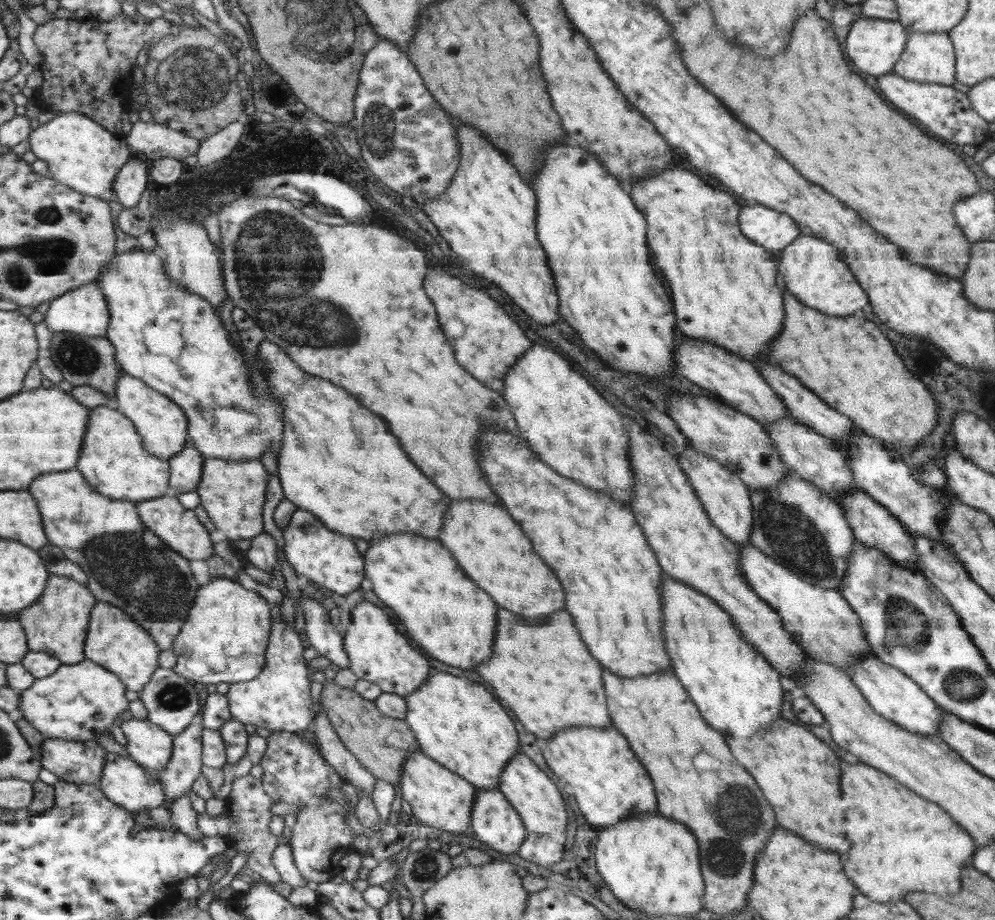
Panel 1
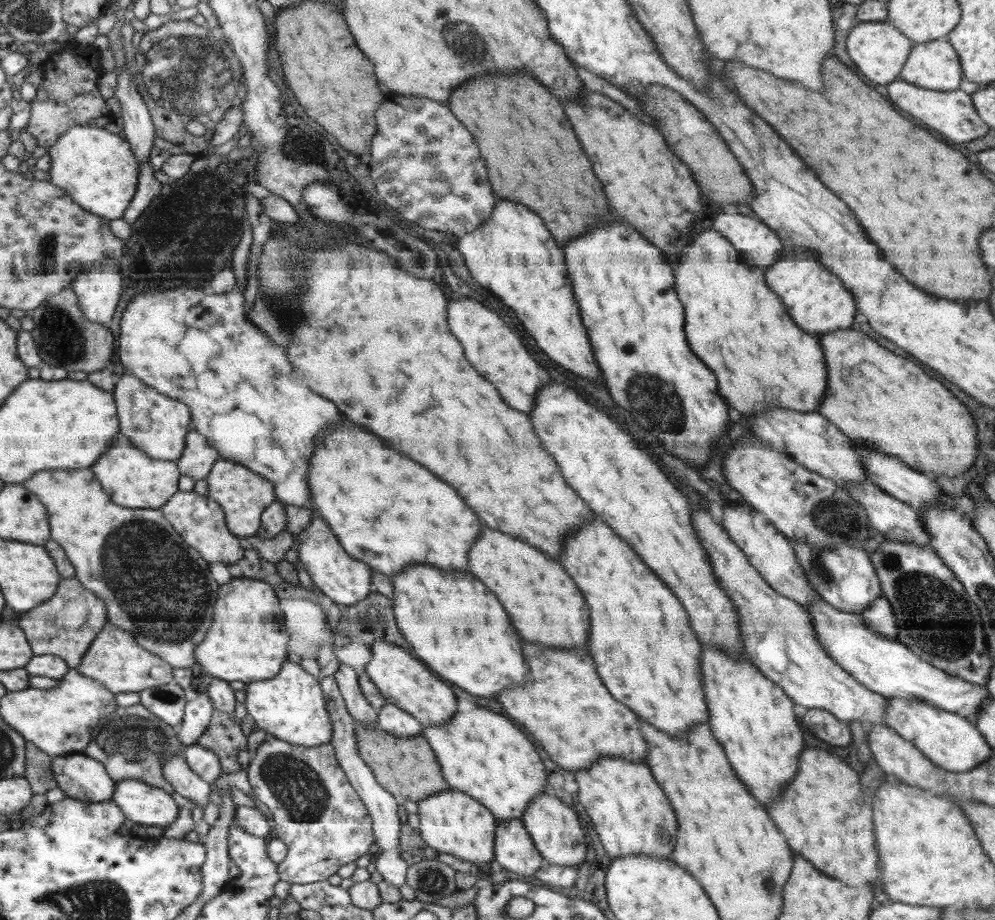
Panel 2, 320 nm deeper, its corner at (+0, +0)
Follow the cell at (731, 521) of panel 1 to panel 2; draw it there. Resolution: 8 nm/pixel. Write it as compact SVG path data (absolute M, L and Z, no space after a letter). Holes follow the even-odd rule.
M730 503L724 507L724 524L725 530L747 555L750 564L756 567L756 570L776 591L804 608L811 605L813 597L819 600L820 596L805 577L801 564L795 560L796 554L792 542L769 521L769 518L764 516L764 513L758 512L747 503Z

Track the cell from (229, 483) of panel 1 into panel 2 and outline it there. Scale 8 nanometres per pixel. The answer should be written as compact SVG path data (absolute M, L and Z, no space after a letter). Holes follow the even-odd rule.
M220 459L206 478L208 498L214 499L225 512L227 526L236 536L252 539L262 524L262 514L274 502L275 485L271 479L253 471L243 463Z

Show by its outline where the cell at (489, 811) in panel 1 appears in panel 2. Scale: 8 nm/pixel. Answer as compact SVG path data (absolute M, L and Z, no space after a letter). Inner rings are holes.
M521 819L498 820L495 832L496 862L515 874L534 876L544 864L530 832Z

